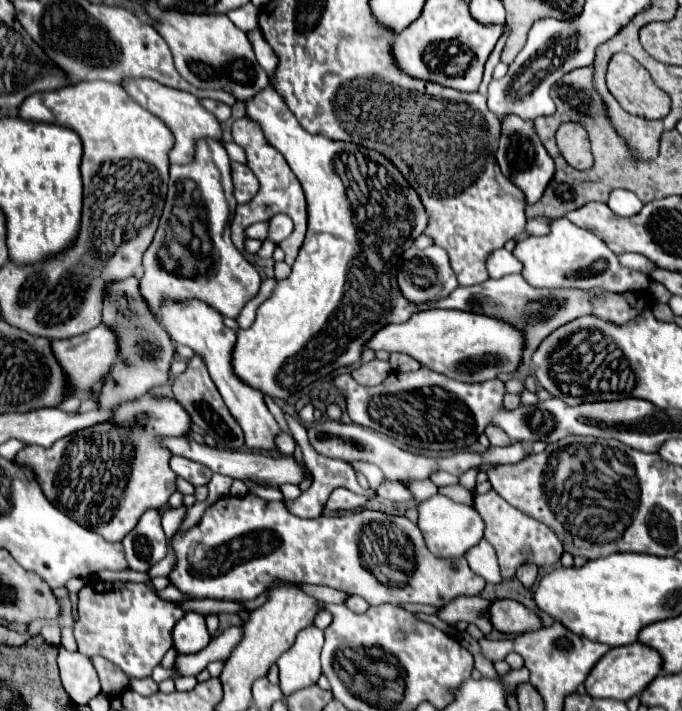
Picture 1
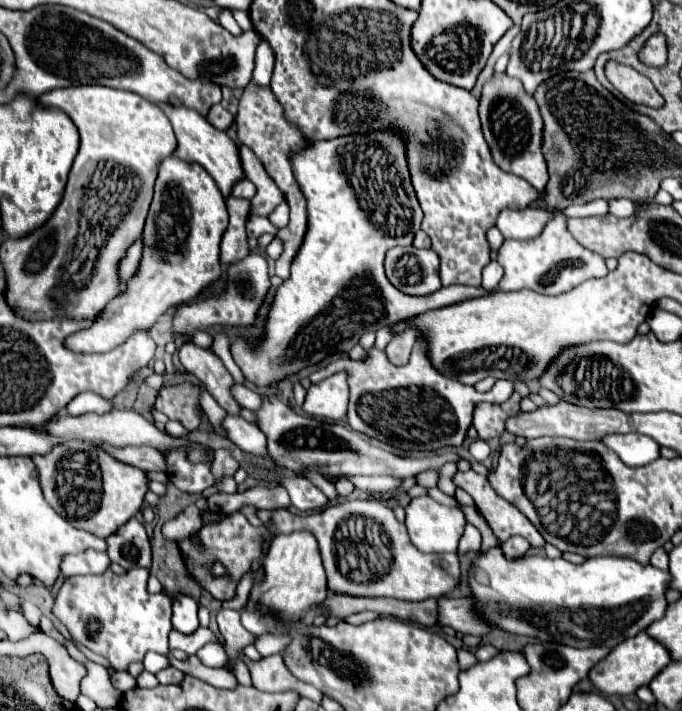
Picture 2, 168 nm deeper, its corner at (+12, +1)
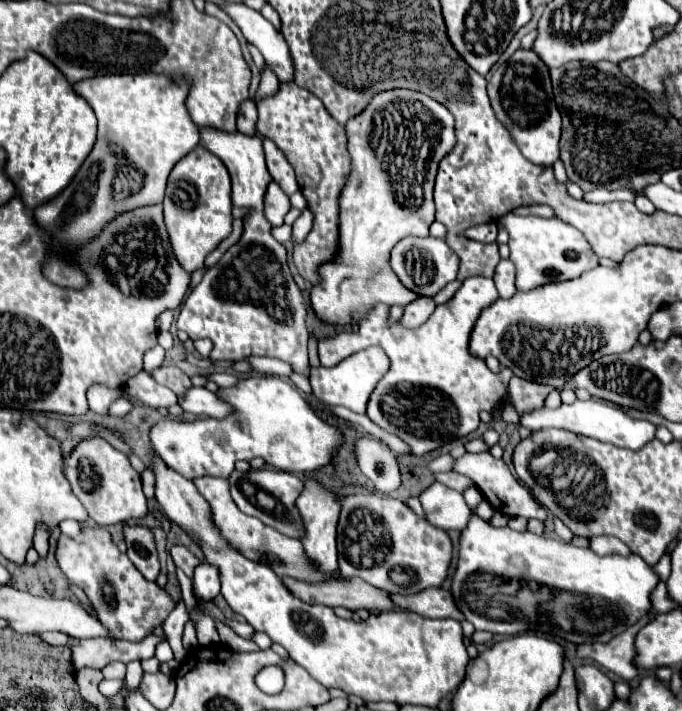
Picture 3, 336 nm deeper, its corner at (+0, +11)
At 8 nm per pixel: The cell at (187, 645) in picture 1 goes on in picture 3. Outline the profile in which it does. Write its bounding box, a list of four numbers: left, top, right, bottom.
[192,563,220,601]

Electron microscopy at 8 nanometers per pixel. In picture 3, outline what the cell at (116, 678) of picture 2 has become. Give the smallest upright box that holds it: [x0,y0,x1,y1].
[102,661,126,679]

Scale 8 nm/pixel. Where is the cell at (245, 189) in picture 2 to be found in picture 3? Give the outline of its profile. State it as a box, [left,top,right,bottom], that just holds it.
[264,181,290,225]

